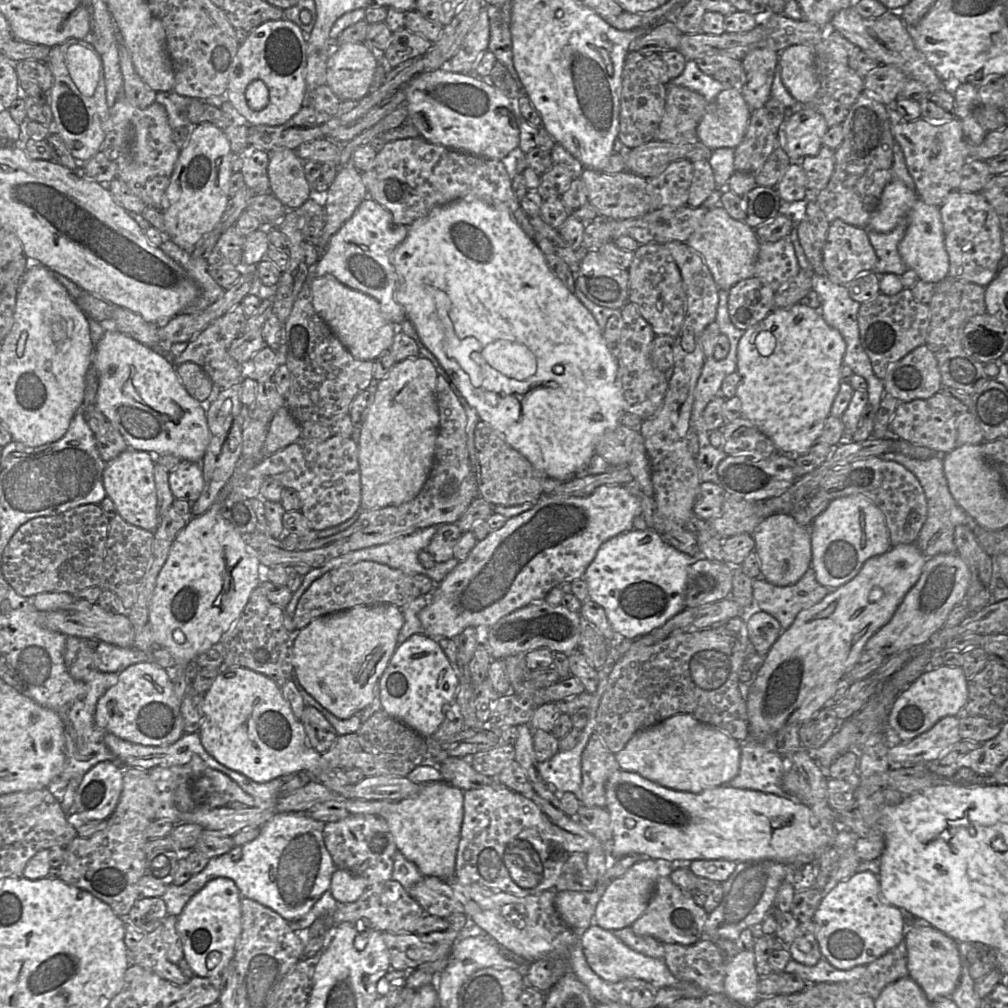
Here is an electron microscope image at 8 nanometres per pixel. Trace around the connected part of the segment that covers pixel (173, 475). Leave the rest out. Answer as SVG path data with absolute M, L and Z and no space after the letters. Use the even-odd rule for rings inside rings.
M181 460L178 466L169 473L168 480L175 499L185 500L192 504L200 497L204 486L201 464Z

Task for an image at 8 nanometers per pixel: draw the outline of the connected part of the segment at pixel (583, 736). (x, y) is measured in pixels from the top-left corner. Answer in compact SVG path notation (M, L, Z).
M589 714L585 727L581 730L576 746L568 751L558 751L551 759L538 763L538 771L543 781L554 792L564 794L570 792L582 800L581 757L589 738L595 732L596 717Z

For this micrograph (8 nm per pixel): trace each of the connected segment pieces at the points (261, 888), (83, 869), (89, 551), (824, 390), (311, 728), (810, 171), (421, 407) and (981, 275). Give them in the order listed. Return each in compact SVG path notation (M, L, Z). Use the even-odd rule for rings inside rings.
M306 812L274 815L261 827L260 834L256 839L241 846L242 857L240 860L233 861L229 853L210 858L206 867L201 872L192 875L184 884L168 885L166 892L161 896L166 904L167 914L179 916L191 897L207 882L217 877L226 877L235 882L243 897L255 900L272 909L287 922L302 918L321 896L330 890L332 875L337 869L324 842L324 826L325 823L313 819Z
M137 767L124 770L121 796L114 812L107 819L106 827L90 837L73 839L65 847L64 861L59 868L61 880L90 892L122 918L126 918L141 897L139 881L146 874L146 829L154 819L153 782L149 770Z
M84 504L52 516L40 516L22 524L2 554L1 570L5 580L24 597L43 592L67 592L71 595L99 586L103 576L104 552L109 518L100 504Z
M796 303L789 308L774 308L763 320L746 329L737 344L736 372L740 381L736 388L736 396L742 405L743 417L755 424L774 444L778 453L788 456L800 456L805 454L816 442L820 435L826 418L830 415L833 401L838 393L840 385L840 370L843 363L846 343L838 330L829 326L822 317L819 309Z
M307 705L300 718L310 745L320 754L327 752L338 738L331 723L316 708Z
M822 146L815 156L807 156L801 161L801 166L807 178L809 195L815 195L824 189L835 168L835 150Z
M415 356L396 362L388 374L378 381L373 401L361 426L357 444L362 511L409 502L423 488L433 466L439 426L436 400L437 376L435 368L428 359Z
M952 191L939 207L943 223L945 247L949 254L948 275L961 281L968 281L987 287L998 274L998 264L1004 256L1000 219L981 192Z

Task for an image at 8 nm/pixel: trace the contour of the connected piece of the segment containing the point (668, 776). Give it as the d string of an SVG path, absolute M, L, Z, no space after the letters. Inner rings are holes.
M678 713L655 725L638 731L615 755L620 768L637 773L664 787L691 793L723 786L739 772L741 743L724 731L697 720L690 714Z

